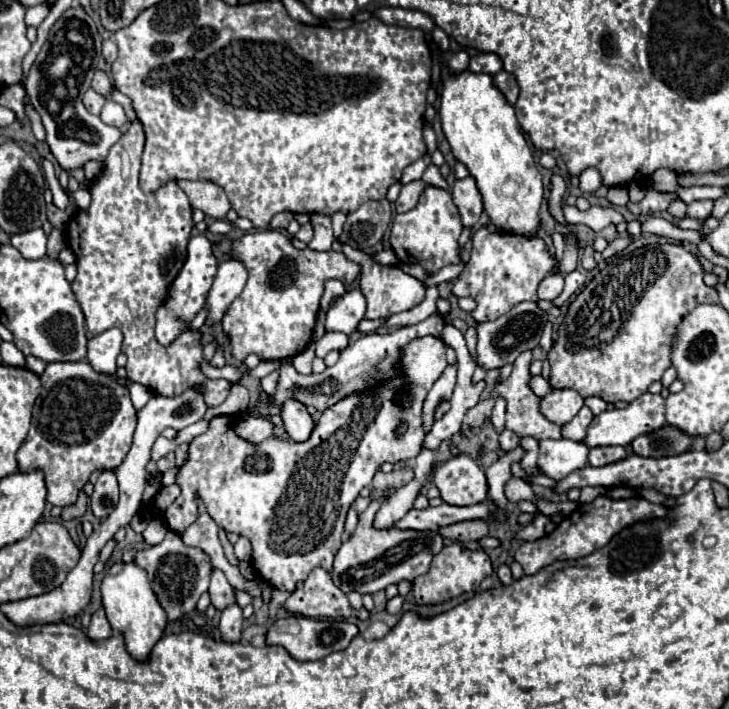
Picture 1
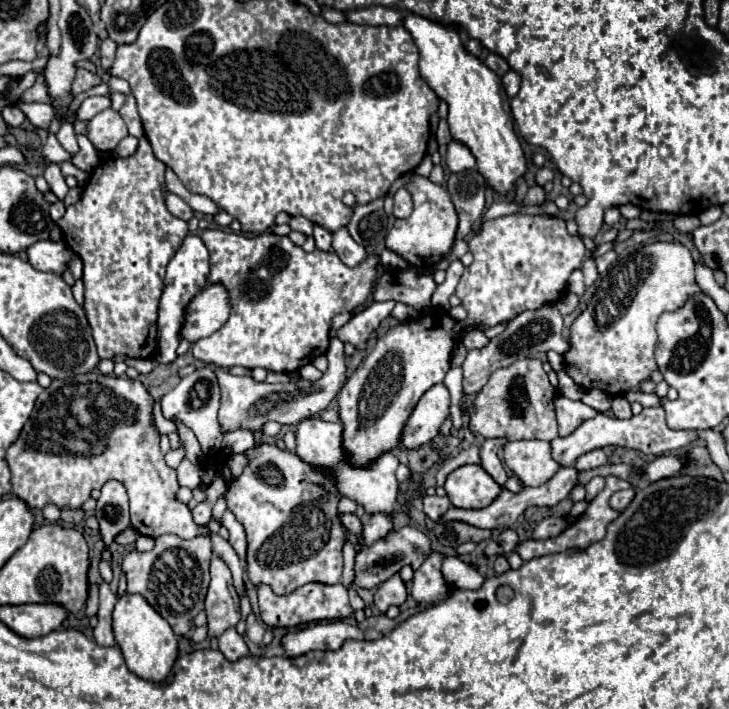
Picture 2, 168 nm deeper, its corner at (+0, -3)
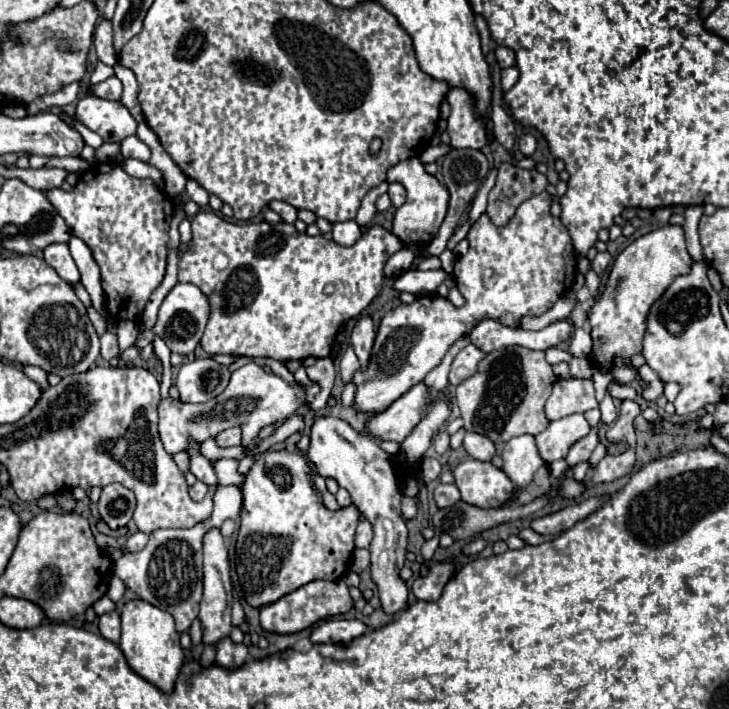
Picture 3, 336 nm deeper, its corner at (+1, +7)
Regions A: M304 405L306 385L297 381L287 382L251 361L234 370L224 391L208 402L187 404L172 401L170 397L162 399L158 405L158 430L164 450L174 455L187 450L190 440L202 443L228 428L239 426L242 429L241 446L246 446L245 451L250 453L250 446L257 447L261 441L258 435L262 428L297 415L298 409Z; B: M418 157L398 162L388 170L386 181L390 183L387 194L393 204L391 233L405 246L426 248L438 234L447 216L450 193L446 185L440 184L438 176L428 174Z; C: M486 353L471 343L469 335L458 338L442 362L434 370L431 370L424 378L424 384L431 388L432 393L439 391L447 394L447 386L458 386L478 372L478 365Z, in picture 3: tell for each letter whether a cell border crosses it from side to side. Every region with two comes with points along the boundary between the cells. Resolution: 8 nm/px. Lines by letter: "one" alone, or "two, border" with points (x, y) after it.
A: one
B: two, border (390, 183), (397, 181), (405, 189), (406, 193), (405, 200), (394, 209)
C: two, border (470, 343), (453, 358), (448, 373), (449, 383)

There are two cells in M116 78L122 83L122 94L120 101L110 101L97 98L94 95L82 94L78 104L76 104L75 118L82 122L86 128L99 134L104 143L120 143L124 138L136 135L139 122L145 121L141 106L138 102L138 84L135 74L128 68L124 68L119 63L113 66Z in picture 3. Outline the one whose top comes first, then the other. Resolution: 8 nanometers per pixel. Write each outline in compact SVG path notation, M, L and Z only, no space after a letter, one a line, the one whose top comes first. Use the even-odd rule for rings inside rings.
M116 63L113 68L116 78L120 80L123 87L120 102L126 105L126 108L128 108L130 114L132 114L137 123L145 121L141 106L138 102L137 95L139 87L135 74L132 73L128 68L124 68L124 66L119 63Z
M82 94L75 113L76 120L99 134L104 143L120 143L124 138L136 135L138 123L120 101Z

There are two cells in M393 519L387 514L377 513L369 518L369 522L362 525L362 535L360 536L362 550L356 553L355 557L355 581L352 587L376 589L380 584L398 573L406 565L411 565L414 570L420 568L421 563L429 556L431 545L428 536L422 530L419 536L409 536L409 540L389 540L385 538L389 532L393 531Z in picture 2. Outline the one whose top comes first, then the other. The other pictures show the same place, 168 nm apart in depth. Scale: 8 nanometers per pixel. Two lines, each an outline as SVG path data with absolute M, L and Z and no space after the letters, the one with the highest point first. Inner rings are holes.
M377 513L369 518L369 522L362 525L361 540L365 546L371 547L376 544L378 540L385 538L389 532L393 531L393 519L387 514Z
M422 530L419 536L409 536L409 540L389 540L389 538L382 538L378 540L374 546L365 546L363 541L360 541L362 550L356 553L355 557L355 581L352 587L376 589L380 584L391 578L393 574L398 573L406 565L411 565L414 570L420 568L421 563L429 556L431 552L431 545L428 536Z

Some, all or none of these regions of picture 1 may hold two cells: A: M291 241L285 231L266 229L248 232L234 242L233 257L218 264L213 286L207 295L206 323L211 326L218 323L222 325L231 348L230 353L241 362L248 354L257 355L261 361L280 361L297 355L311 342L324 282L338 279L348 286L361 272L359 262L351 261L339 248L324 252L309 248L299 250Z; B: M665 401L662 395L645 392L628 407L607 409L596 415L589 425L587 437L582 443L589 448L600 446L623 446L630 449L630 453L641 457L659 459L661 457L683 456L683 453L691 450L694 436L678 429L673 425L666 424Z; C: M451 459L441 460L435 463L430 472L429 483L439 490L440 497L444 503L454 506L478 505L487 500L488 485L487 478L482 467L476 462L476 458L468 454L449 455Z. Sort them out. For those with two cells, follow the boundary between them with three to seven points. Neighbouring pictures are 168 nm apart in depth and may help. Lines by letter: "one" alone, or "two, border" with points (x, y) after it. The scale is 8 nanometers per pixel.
A: two, border (233, 257), (235, 256), (244, 265), (247, 277), (243, 288), (227, 306), (220, 322)
B: two, border (666, 424), (639, 434), (629, 444), (629, 447)
C: one

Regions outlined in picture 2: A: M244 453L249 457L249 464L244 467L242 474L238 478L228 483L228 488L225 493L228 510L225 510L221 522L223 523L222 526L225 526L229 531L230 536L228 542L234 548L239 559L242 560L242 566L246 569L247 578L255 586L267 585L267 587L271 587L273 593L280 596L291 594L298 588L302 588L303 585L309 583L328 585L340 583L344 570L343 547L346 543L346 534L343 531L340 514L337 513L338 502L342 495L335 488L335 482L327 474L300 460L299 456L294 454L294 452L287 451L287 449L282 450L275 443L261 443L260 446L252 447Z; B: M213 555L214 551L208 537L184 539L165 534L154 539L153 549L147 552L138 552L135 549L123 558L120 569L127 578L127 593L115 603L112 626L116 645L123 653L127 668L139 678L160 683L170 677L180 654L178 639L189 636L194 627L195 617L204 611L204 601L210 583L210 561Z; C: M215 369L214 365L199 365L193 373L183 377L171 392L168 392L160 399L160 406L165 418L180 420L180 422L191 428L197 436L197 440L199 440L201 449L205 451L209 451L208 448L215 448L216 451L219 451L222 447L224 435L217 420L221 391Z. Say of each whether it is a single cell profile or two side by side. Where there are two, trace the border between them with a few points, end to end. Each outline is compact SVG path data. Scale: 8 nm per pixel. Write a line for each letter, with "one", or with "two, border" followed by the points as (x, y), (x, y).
A: two, border (228, 510), (242, 525), (245, 534), (245, 567)
B: two, border (127, 593), (139, 594), (179, 637)
C: one

